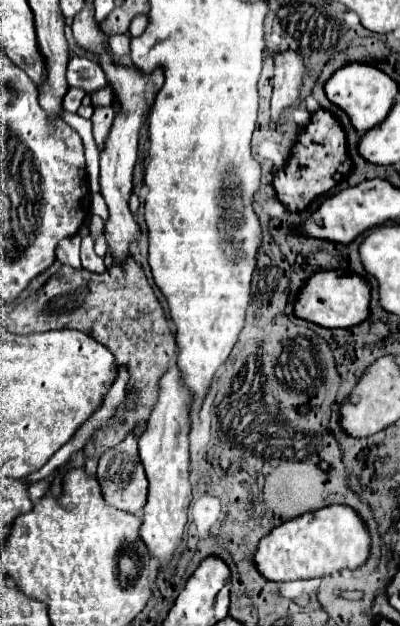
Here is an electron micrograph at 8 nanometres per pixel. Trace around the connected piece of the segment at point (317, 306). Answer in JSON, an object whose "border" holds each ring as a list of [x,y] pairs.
{"border":[[[318,271],[304,281],[294,301],[294,315],[298,319],[316,323],[328,329],[346,329],[354,327],[368,319],[368,303],[370,303],[370,285],[348,271]]]}

